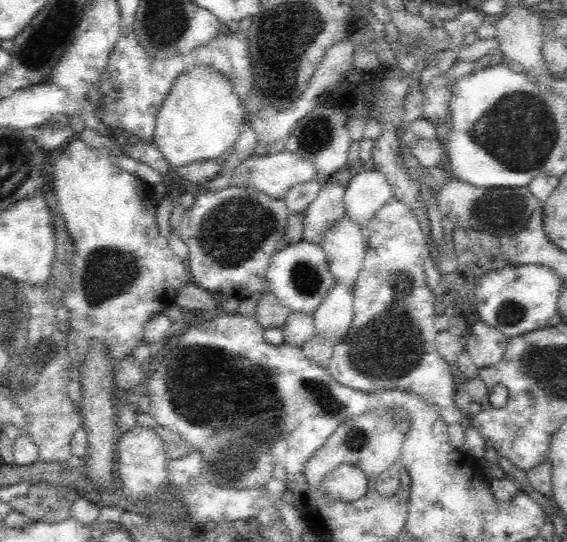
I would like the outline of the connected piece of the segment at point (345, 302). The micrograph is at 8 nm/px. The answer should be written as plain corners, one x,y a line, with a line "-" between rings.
336,284
313,313
315,335
324,341
338,343
344,339
353,320
353,290

